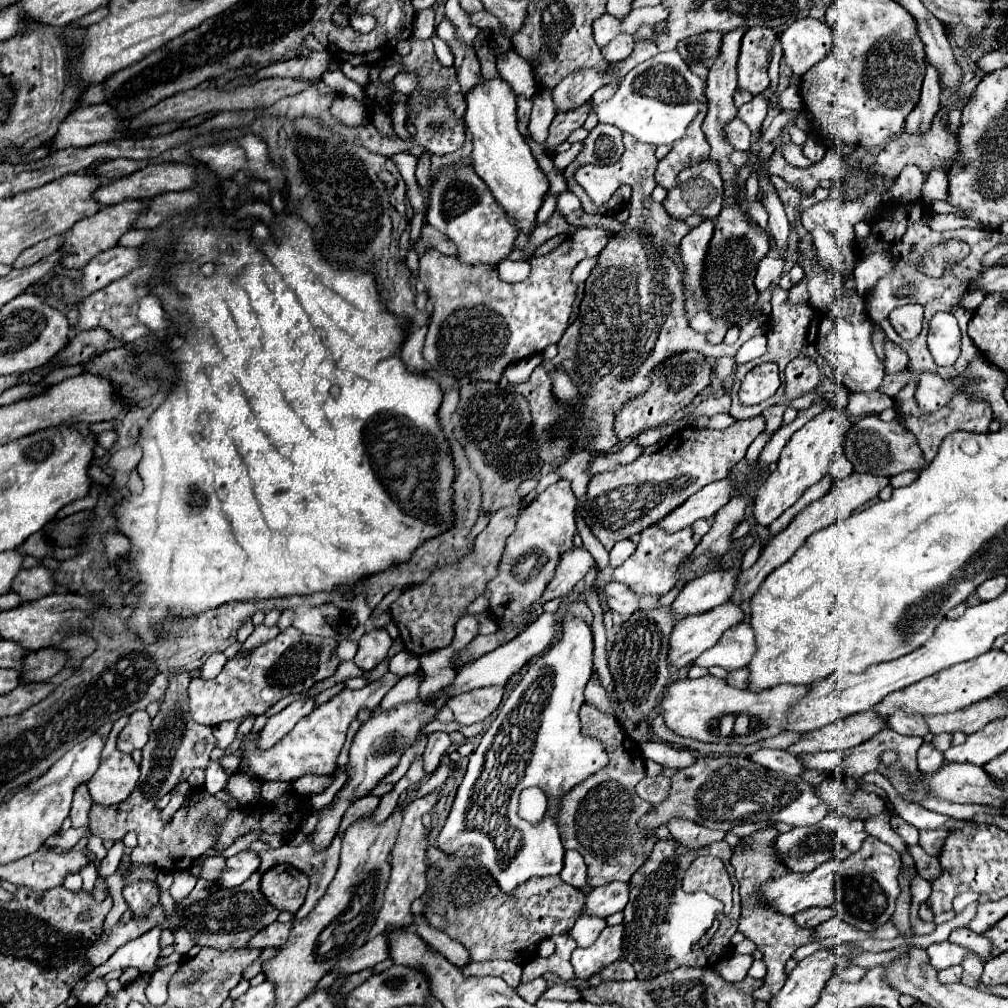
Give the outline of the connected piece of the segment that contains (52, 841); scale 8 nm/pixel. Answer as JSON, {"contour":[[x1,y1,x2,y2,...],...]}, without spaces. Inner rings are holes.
{"contour":[[71,827,71,829,67,829,67,831,59,831,59,833,55,833,55,835,51,835,45,843,49,845,49,847,61,847,61,849,73,849,81,839,85,839,85,837,89,837,91,835,91,829,89,827,81,827,81,829,75,829,75,827]]}

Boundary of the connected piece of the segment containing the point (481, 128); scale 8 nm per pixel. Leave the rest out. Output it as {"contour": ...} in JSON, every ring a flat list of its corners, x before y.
{"contour":[[493,77,489,81,479,81,465,93,467,115,465,127,473,135,473,169,485,181,497,203,515,221,519,231,529,233,535,223,535,213,543,203,549,189,545,173,539,169,529,145,525,145,523,135,517,131,517,105,515,93,507,81]]}

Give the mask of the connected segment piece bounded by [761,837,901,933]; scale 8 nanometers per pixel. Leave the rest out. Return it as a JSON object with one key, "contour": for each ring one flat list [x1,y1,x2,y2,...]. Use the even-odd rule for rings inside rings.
{"contour":[[867,837,865,845,843,861,829,859,811,873,787,873,785,877,767,883,767,887,761,889,761,899,785,915,795,915,809,907,831,905,837,909,837,917,857,929,871,933,875,931,873,925,887,923,895,913,895,903,901,893,897,881,899,867,899,853,891,845,881,843,875,837]]}

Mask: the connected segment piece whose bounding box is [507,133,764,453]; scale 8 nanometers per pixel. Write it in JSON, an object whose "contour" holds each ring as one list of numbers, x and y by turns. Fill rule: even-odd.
{"contour":[[623,133,623,143,625,153,615,165,583,165,575,171,573,179,587,191,587,195,597,206,606,203,615,193,615,189,623,183,631,185,633,195,629,201,631,215,627,227,633,233,621,231,623,239,609,241,607,247,597,255,597,265,585,281,585,295,579,305,579,315,567,327,557,345,559,355,539,365,531,373,529,381,507,387,507,391,519,393,529,401,533,417,531,437,541,449,545,449,555,437,571,435,575,441,573,453,585,449,585,443,587,449,595,453,611,451,619,441,613,431,617,409,621,409,625,401,633,401,651,387,649,375,655,371,657,365,671,357,671,353,699,351,703,357,717,359,721,355,735,355,743,343,764,334,763,323,755,319,741,327,740,336,733,345,709,345,705,335,699,335,689,327,683,309,683,289,679,283,681,275,673,261,661,249,661,241,679,245,679,241,689,233,691,227,687,227,683,221,671,219,665,213,663,205,651,199,651,191,655,189,653,171,657,167,655,145,641,143,627,133],[553,369,565,371,577,385,581,407,561,405,555,399,551,389]]}

